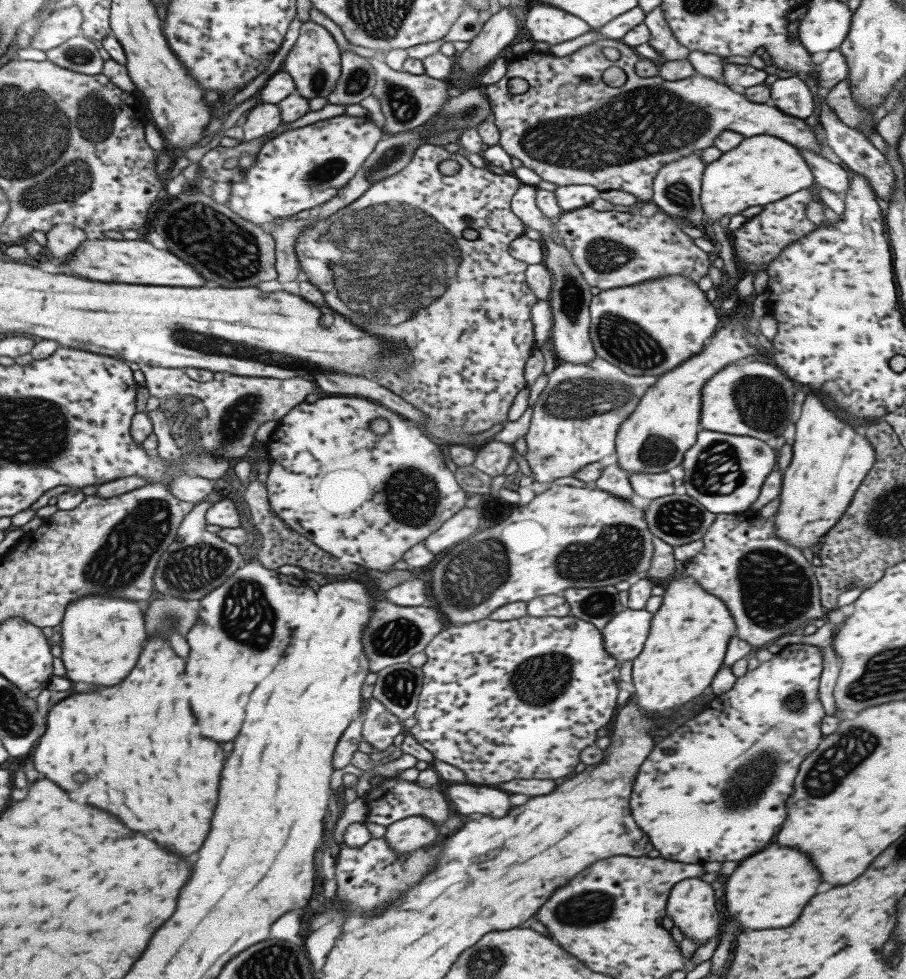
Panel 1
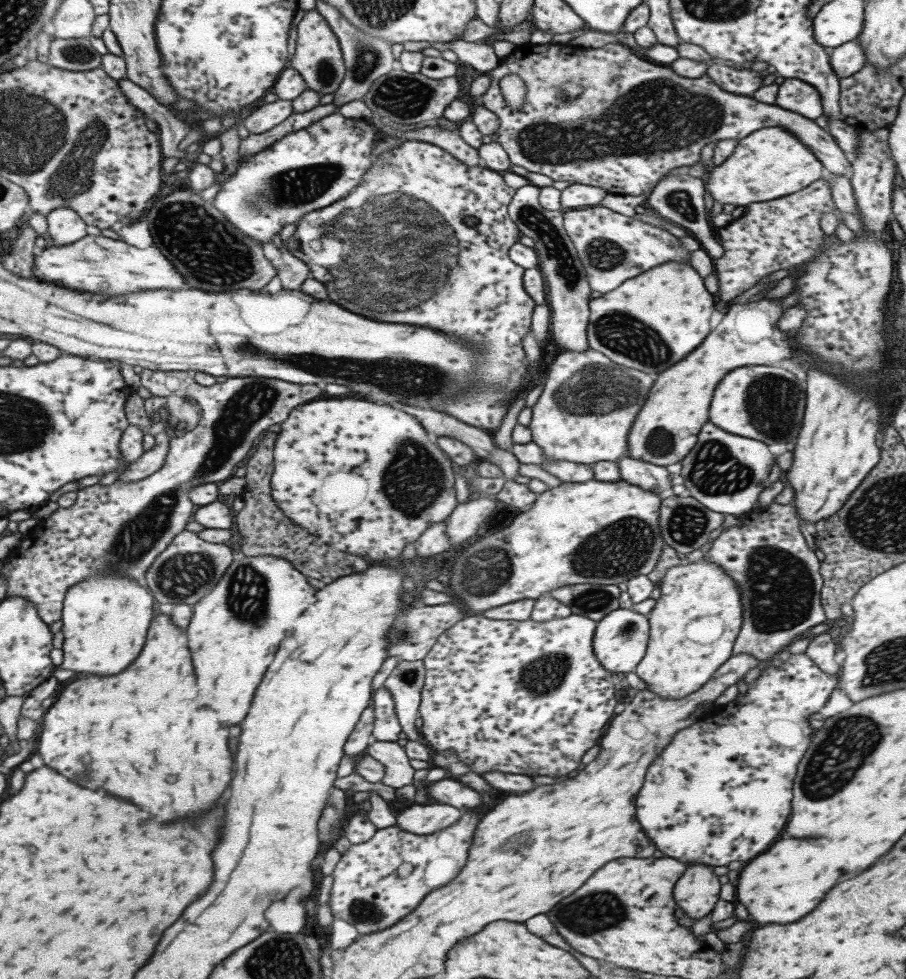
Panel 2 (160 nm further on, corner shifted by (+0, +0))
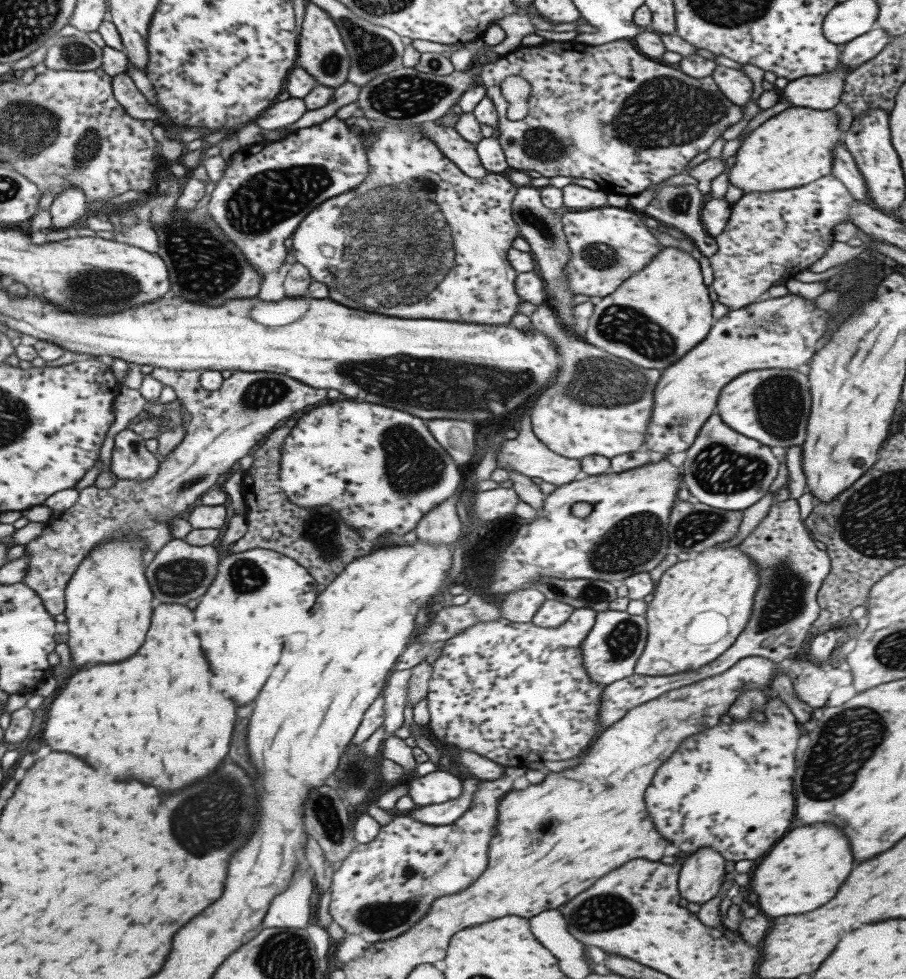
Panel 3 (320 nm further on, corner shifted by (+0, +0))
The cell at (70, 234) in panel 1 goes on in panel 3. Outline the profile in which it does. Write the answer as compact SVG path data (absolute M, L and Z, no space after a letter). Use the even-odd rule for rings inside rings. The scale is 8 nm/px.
M69 185L55 194L48 209L51 230L65 229L72 232L79 218L85 214L86 196L75 185Z

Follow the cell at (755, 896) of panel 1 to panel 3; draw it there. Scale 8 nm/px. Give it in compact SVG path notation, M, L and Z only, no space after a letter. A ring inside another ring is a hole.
M833 824L797 826L787 832L759 862L751 876L751 890L757 894L759 910L765 916L803 914L829 902L849 876L853 856L841 828Z

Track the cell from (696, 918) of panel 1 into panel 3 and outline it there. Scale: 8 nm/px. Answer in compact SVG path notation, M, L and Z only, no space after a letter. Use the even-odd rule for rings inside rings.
M711 847L692 852L678 870L679 896L697 905L713 898L723 882L723 864L725 859Z

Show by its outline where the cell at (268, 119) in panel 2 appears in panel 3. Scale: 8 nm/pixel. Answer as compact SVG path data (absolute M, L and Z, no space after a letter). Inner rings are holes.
M288 97L283 101L276 100L256 118L254 124L266 133L293 124L305 111L303 99Z

